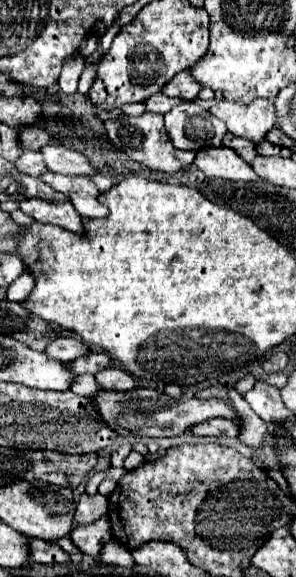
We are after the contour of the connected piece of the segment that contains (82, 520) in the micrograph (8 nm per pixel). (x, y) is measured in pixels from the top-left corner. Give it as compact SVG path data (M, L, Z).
M82 494L82 496L80 496L80 502L78 502L78 506L76 506L74 520L76 520L78 524L92 524L92 522L96 522L100 516L106 514L106 506L108 506L106 496L102 496L102 494L96 494L96 496Z

